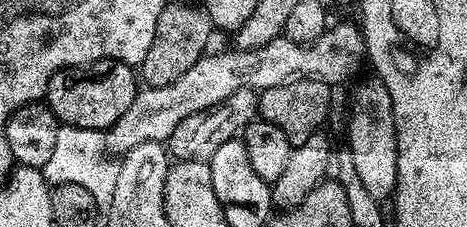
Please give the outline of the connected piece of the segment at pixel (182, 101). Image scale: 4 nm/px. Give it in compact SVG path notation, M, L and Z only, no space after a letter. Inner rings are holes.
M339 23L336 27L334 24L310 45L300 45L280 37L252 51L230 49L224 55L204 54L193 69L181 73L173 85L143 89L136 94L133 105L129 105L123 116L105 132L108 152L112 156L122 157L139 145L162 144L170 140L173 129L177 129L185 117L210 111L238 91L250 89L258 93L270 87L295 83L298 79L316 79L328 85L345 82L365 63L363 33L352 23Z

